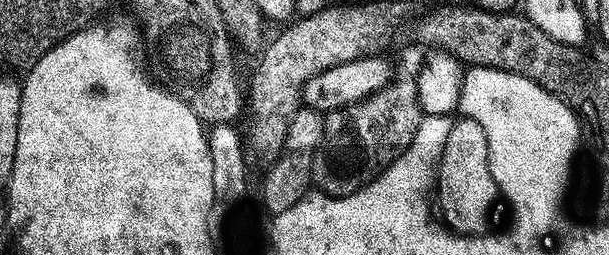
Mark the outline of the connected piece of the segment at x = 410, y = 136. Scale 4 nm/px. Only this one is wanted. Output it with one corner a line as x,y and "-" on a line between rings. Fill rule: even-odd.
394,79
385,88
357,104
347,105
340,111
324,117
324,147
313,156
313,184
326,196
346,196
374,180
385,168
411,146
419,130
423,113
416,79

